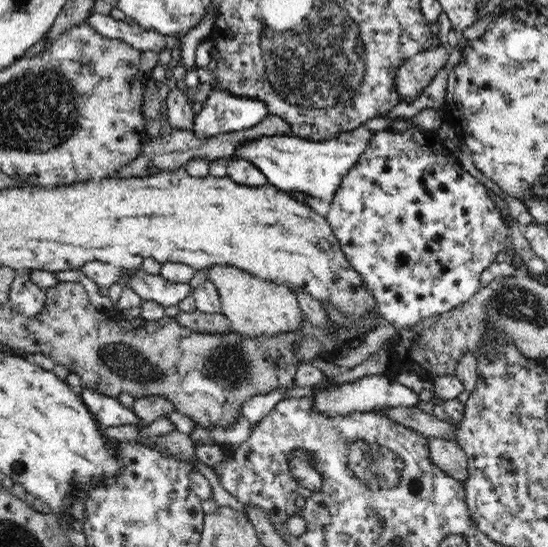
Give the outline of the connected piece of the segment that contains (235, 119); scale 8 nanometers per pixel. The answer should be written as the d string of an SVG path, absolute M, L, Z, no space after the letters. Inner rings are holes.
M212 87L209 99L196 115L192 133L197 138L241 132L257 125L269 115L267 105L253 98L232 95L225 89Z

